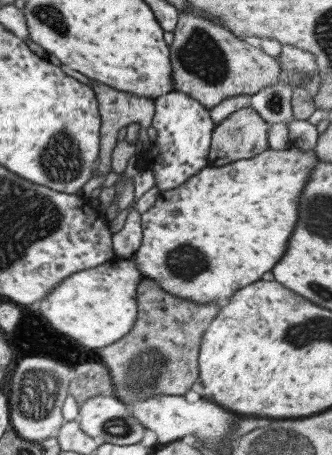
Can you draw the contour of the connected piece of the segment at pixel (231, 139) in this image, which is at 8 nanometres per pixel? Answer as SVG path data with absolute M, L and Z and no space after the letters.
M251 106L231 113L213 130L208 165L223 166L269 149L269 127Z

